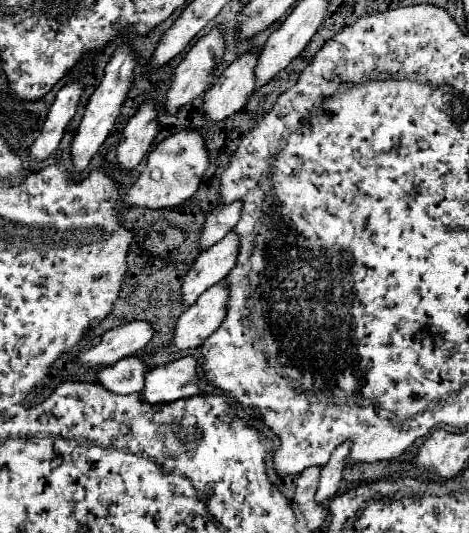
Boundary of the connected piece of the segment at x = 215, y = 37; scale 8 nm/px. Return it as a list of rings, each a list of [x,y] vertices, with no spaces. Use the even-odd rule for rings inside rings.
[[[215,27],[211,29],[205,37],[201,37],[185,55],[185,59],[179,63],[179,67],[175,69],[175,77],[171,83],[171,89],[167,93],[167,103],[165,109],[169,113],[175,113],[179,107],[191,103],[193,99],[197,99],[201,93],[205,93],[209,89],[209,85],[213,85],[215,81],[215,69],[221,63],[223,55],[225,55],[225,29],[223,27]]]

